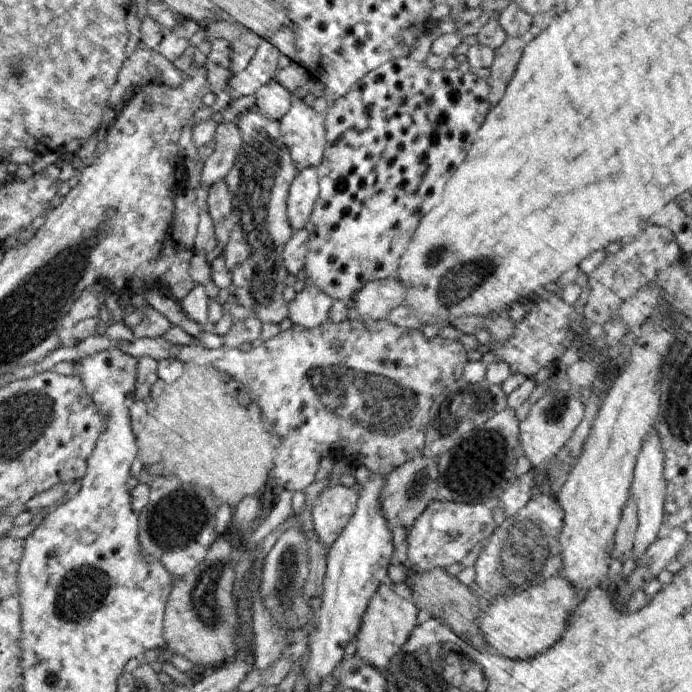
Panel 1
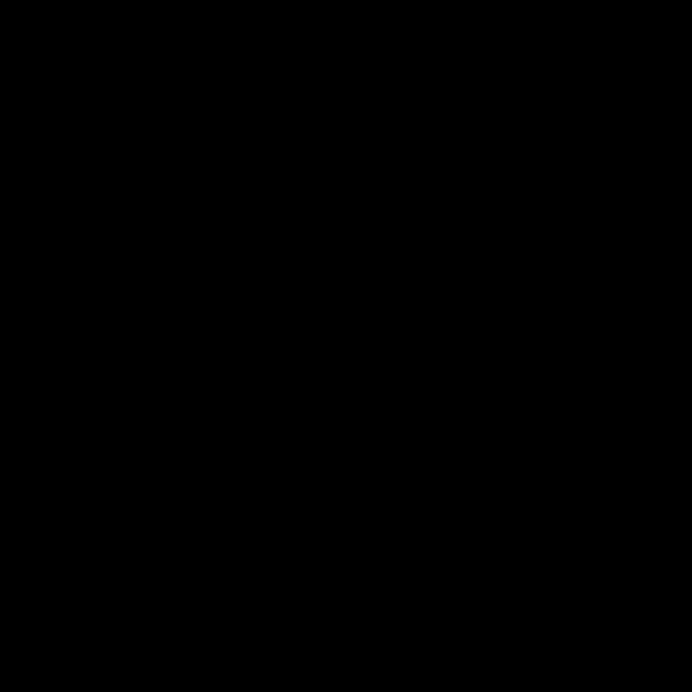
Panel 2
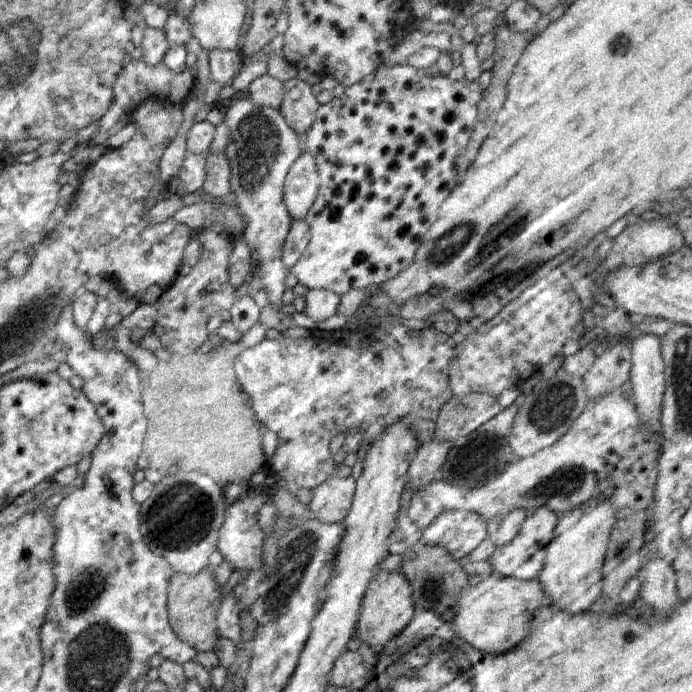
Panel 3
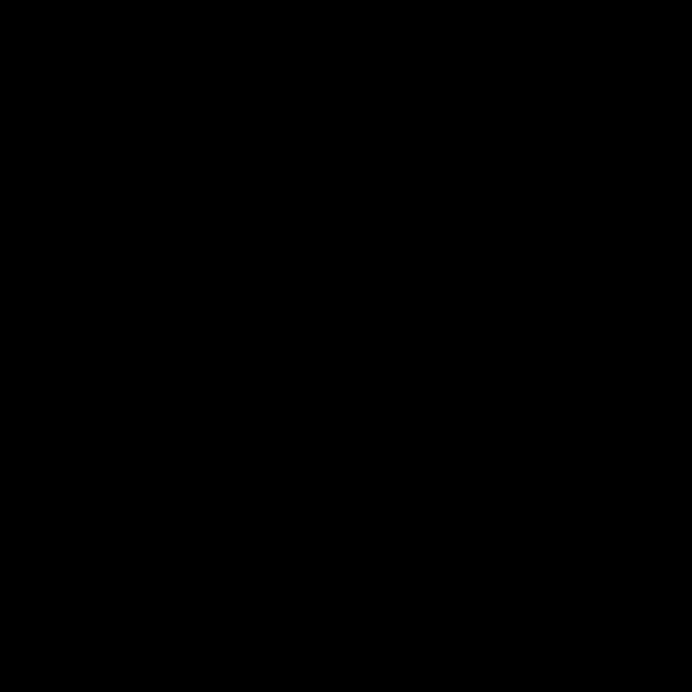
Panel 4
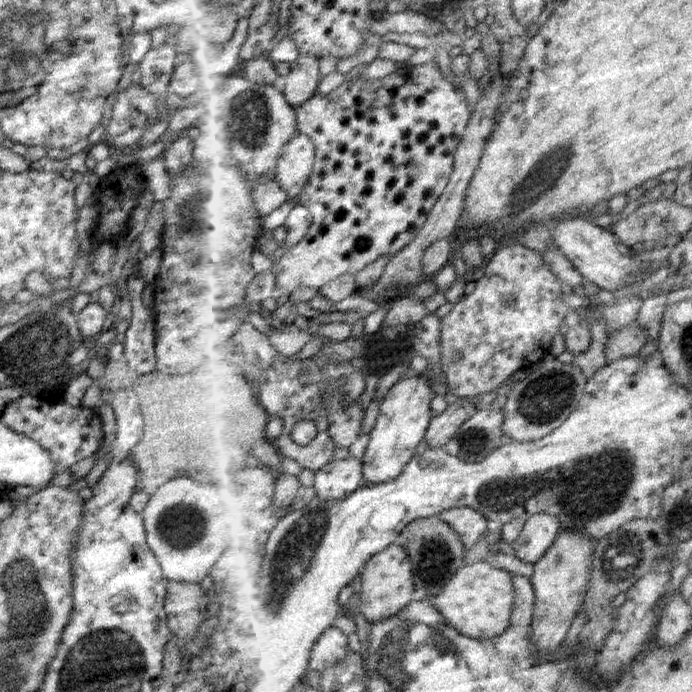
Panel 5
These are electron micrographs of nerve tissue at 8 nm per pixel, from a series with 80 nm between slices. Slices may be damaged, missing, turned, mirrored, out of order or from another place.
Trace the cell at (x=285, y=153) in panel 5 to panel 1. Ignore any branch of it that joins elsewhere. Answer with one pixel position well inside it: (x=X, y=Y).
(x=303, y=196)

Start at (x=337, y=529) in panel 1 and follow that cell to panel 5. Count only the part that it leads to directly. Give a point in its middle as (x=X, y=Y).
(x=336, y=480)

